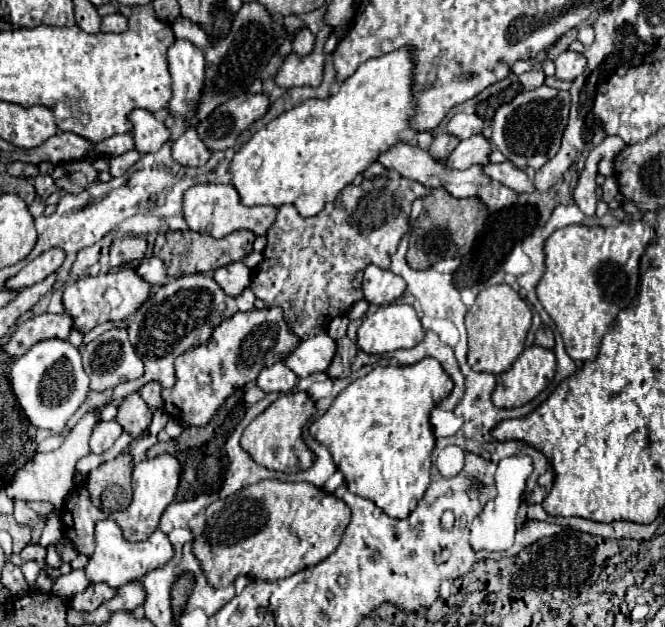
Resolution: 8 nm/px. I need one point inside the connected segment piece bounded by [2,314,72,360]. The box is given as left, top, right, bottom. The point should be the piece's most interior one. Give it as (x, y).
(40, 328)

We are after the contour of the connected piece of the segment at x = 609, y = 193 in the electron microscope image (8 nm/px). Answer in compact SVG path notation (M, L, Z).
M614 176L606 178L606 182L602 184L602 200L604 200L604 202L610 202L610 200L614 200L616 192L618 192L618 184L616 184L616 178L614 178Z

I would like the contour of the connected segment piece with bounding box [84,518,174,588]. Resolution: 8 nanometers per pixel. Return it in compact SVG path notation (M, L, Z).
M110 518L100 520L96 524L94 538L96 538L96 550L90 556L88 566L84 568L86 576L92 584L94 582L106 582L112 588L120 588L128 582L140 582L140 576L144 576L152 568L162 568L174 556L172 544L170 544L170 540L166 538L166 534L162 530L156 530L150 538L146 538L142 542L128 542L122 536L120 526Z

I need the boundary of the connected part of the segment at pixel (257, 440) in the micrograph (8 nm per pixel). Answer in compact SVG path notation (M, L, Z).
M306 392L280 396L250 422L250 426L244 430L240 438L240 446L244 452L248 452L248 456L256 464L268 470L278 470L286 474L308 470L312 466L312 452L302 442L302 428L312 414L314 414L314 402Z

